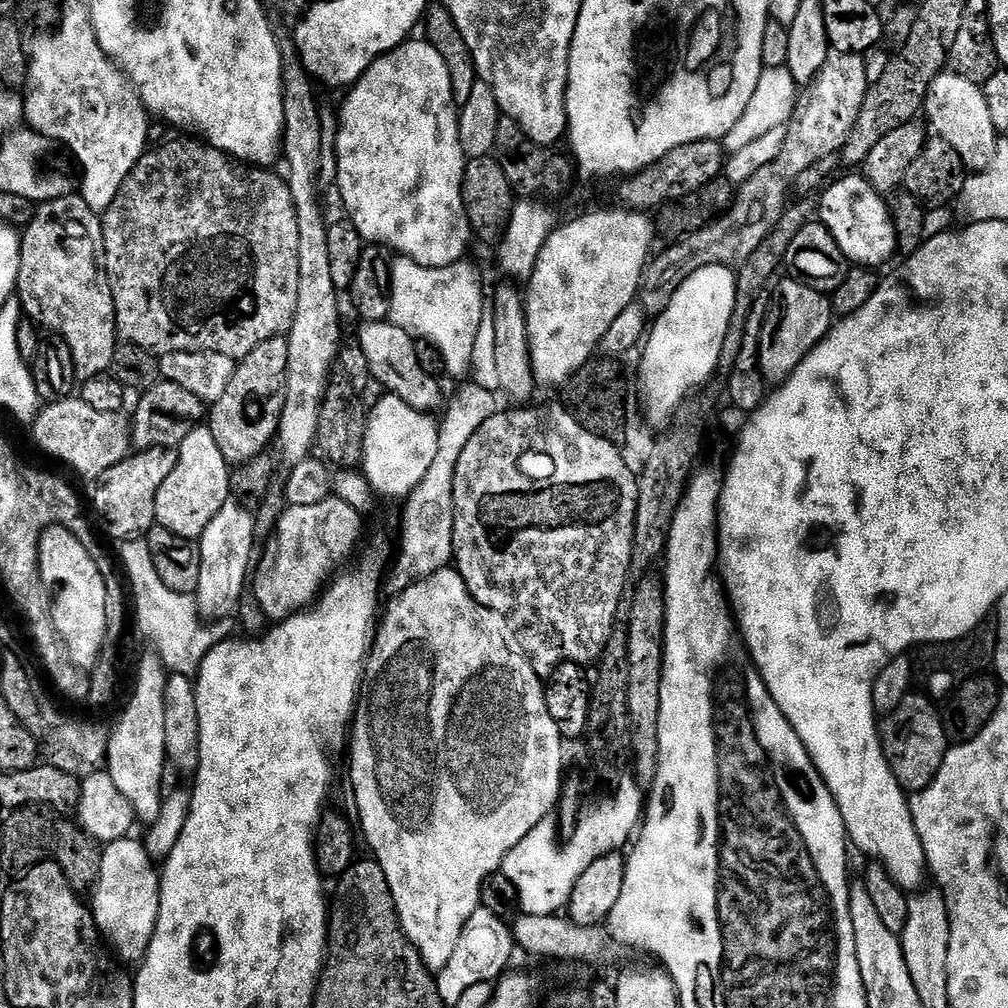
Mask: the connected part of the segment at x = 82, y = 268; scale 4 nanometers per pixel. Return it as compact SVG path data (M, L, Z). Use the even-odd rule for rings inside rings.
M78 194L41 203L34 214L36 224L23 229L20 242L18 299L24 308L36 312L44 324L56 326L56 318L66 318L65 335L72 344L69 349L75 349L72 355L75 371L84 378L104 376L107 368L113 367L117 356L116 307L110 294L108 276L102 276L108 274L107 262L96 260L96 264L102 262L100 288L94 278L88 278L94 276L94 258L98 258L104 249L101 245L104 234L84 230L84 226L100 225L101 217L92 212ZM72 228L76 228L74 240L68 238Z

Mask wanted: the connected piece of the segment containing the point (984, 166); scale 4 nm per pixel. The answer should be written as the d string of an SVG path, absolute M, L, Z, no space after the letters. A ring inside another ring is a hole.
M945 70L934 79L928 95L931 98L925 101L923 111L932 119L932 124L936 127L935 135L939 139L950 142L950 146L958 150L969 173L987 173L996 156L998 137L994 118L990 118L990 106L984 97L983 87Z

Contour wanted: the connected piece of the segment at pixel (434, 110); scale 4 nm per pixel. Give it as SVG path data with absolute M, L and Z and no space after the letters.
M413 39L402 45L395 52L383 56L373 64L372 69L359 80L347 93L344 105L338 111L338 127L336 130L336 178L334 187L340 191L340 200L344 203L347 219L356 228L358 234L369 245L393 248L400 252L401 257L421 264L424 268L451 268L459 265L460 260L468 252L468 243L474 240L474 225L468 220L468 209L464 207L464 173L466 171L466 157L464 147L460 141L460 117L458 105L452 87L450 86L450 70L446 70L446 62L442 54L430 43L423 39Z

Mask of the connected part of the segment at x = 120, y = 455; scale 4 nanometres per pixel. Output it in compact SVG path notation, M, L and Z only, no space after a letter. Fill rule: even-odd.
M79 396L51 401L34 425L36 438L45 452L72 466L88 484L95 483L101 473L120 464L132 454L132 429L125 413L94 410Z

